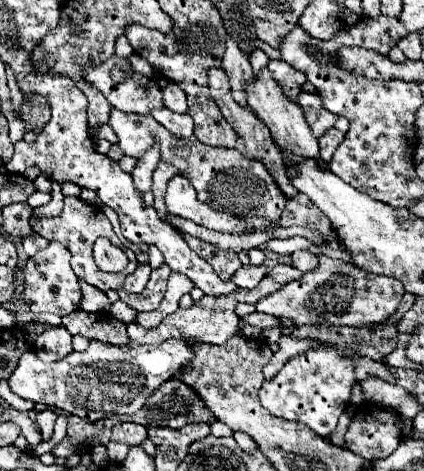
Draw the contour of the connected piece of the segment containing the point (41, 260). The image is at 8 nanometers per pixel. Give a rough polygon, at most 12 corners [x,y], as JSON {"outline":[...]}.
{"outline":[[50,242],[24,266],[36,314],[68,316],[82,294],[70,252]]}

